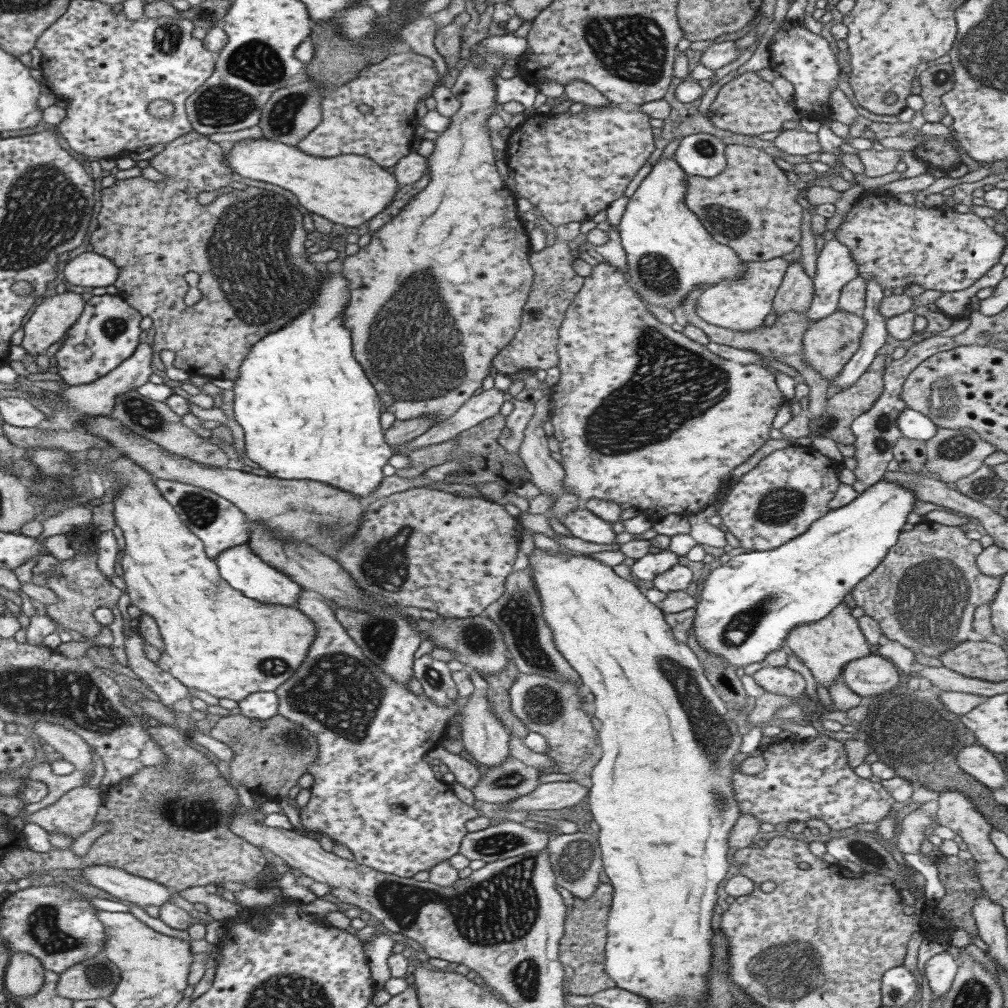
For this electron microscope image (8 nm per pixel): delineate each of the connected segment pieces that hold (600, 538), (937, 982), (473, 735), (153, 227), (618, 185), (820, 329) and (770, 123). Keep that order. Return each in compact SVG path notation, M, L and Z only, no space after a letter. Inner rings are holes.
M584 507L566 514L564 518L560 518L560 522L576 538L596 542L596 544L616 544L617 534L612 528L613 523L602 520Z
M948 950L932 956L926 962L924 972L932 990L932 996L934 996L931 1002L940 1000L944 994L949 992L958 966L958 960Z
M472 694L461 707L460 730L462 742L478 762L487 767L498 767L510 756L511 734L492 711L487 696Z
M190 132L188 135L176 138L176 141L166 144L165 150L153 156L149 161L156 172L161 172L162 176L166 176L166 180L152 181L140 176L128 178L124 180L116 180L116 182L106 188L102 188L100 194L100 214L98 214L98 226L90 234L90 244L94 252L100 253L112 259L120 272L118 278L114 281L114 286L119 290L121 296L132 308L135 308L141 315L149 316L153 321L150 340L152 342L153 366L158 373L164 372L166 366L160 359L160 353L163 350L174 352L175 359L172 366L181 368L188 374L198 374L198 376L209 376L210 378L224 378L224 380L233 380L236 382L238 374L240 374L240 364L244 362L244 358L248 356L251 349L262 340L266 334L276 332L278 328L286 326L288 322L292 322L296 316L302 315L302 312L314 302L316 290L320 288L322 282L322 269L325 265L316 264L308 261L309 253L304 247L307 232L302 224L303 215L300 213L300 204L296 204L296 196L288 196L288 192L281 192L280 186L270 184L270 182L260 182L244 178L237 172L232 171L226 166L226 147L222 144L211 142L208 137L200 135L198 132ZM233 180L249 186L246 189L235 189L233 192L220 192L216 200L202 206L197 203L196 197L202 192L212 192L212 190L220 190L224 186L228 186ZM186 272L196 272L200 275L198 290L202 294L202 298L196 304L187 306L184 304L184 296L188 292L188 283L184 279Z
M611 104L610 107L586 108L583 112L570 115L539 115L527 112L527 118L507 139L504 158L516 179L517 197L526 198L536 208L541 220L552 225L586 221L598 212L622 198L626 186L655 150L654 132L651 132L650 118L640 110L625 112Z
M838 310L812 322L802 336L804 361L810 363L812 369L820 371L826 381L832 382L834 377L840 375L841 368L860 349L860 340L865 328L866 319L860 313L838 312Z
M744 72L730 82L726 82L720 90L716 100L708 108L707 118L715 128L730 131L734 134L758 137L767 132L782 131L782 124L786 121L800 121L802 112L786 103L770 82L762 80L757 72Z

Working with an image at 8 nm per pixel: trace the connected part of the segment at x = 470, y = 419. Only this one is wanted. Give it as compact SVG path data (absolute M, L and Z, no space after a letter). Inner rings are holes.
M495 387L485 390L478 395L472 395L464 405L460 406L450 418L446 418L440 424L436 424L428 429L424 434L400 444L400 446L390 446L392 452L401 453L405 448L414 447L419 449L430 446L431 444L440 444L451 438L455 438L468 428L475 427L487 418L492 418L500 412L500 407L509 398L507 393Z

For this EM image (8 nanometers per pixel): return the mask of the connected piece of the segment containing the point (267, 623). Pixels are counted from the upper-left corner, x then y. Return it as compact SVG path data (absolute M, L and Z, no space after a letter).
M124 456L103 462L103 476L122 483L112 500L112 512L123 530L125 552L122 558L126 593L131 605L150 616L159 627L164 649L156 664L172 674L188 689L207 692L217 699L240 702L256 692L275 692L286 682L308 656L308 649L316 639L315 625L294 606L262 604L235 590L219 574L217 563L208 559L203 542L185 525L156 488L153 476Z

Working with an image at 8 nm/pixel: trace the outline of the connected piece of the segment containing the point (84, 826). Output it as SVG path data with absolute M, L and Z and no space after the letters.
M80 786L63 794L52 805L46 806L28 816L25 809L18 812L24 823L36 823L47 833L78 838L93 828L94 818L102 799L99 787Z

